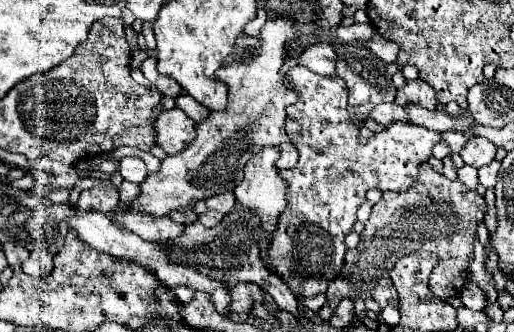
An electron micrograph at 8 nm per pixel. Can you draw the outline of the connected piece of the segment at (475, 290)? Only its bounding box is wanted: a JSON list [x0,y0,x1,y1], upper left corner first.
[459,280,485,310]

